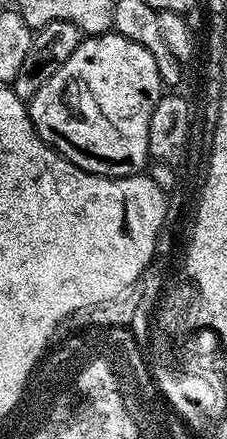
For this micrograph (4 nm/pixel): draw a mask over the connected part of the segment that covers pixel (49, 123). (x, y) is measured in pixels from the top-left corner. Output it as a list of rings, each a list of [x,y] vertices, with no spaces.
[[[105,33],[81,38],[78,49],[74,49],[66,65],[62,65],[62,69],[34,93],[27,108],[36,132],[65,159],[91,175],[123,179],[126,175],[143,172],[144,162],[149,162],[150,113],[154,113],[154,105],[161,94],[162,84],[154,57],[150,57],[142,45],[134,45],[134,41],[126,37]]]

